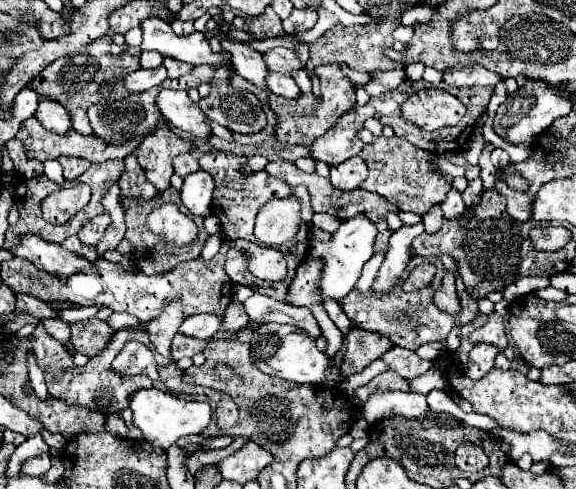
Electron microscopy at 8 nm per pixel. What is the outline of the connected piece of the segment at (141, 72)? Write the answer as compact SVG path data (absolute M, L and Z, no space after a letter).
M164 65L154 69L138 69L132 73L126 73L120 77L120 83L126 87L128 93L142 93L152 87L158 87L166 81L166 69Z

